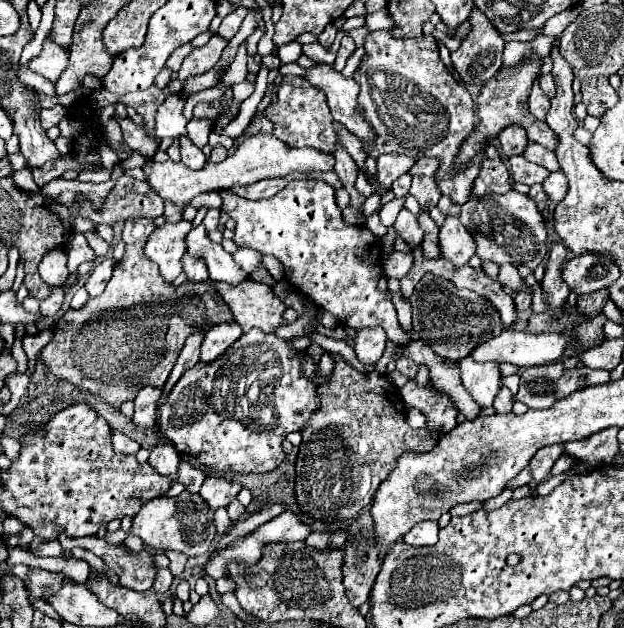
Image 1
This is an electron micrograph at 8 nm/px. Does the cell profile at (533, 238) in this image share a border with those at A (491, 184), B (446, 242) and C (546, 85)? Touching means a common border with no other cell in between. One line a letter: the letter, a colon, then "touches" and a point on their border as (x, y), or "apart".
A: touches (491, 193)
B: touches (469, 232)
C: apart

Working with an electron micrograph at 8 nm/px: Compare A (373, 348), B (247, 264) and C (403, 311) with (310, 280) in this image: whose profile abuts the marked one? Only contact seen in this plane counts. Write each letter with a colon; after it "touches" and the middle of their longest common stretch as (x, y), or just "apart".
A: touches (376, 326)
B: touches (252, 249)
C: touches (397, 315)

